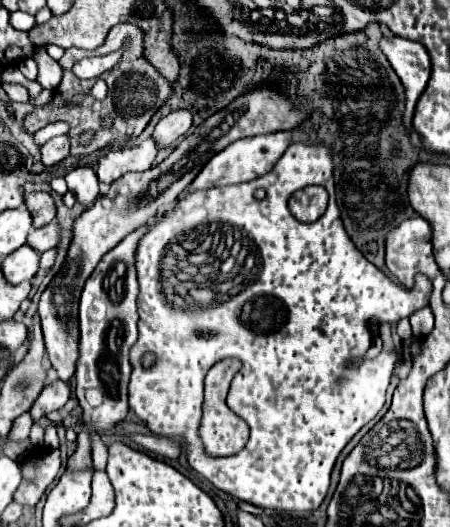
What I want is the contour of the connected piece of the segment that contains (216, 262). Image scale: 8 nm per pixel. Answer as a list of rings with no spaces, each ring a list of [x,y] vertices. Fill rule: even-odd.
[[[324,143],[290,145],[288,151],[276,163],[276,167],[268,175],[256,179],[254,183],[250,181],[250,183],[228,185],[220,189],[214,187],[206,191],[192,191],[188,195],[182,193],[170,211],[156,215],[152,225],[148,223],[148,231],[140,237],[136,247],[136,273],[140,283],[140,293],[138,293],[140,335],[134,347],[130,349],[130,363],[132,363],[132,379],[128,385],[130,409],[136,411],[138,417],[142,417],[142,421],[150,427],[152,433],[170,439],[178,437],[188,453],[186,457],[190,467],[196,469],[200,475],[204,475],[216,489],[226,491],[240,501],[248,501],[264,509],[272,507],[284,511],[314,511],[320,507],[320,503],[328,493],[330,473],[338,459],[338,453],[384,407],[384,395],[390,385],[394,363],[399,357],[396,352],[388,352],[378,355],[376,359],[364,359],[364,353],[372,345],[368,317],[375,315],[381,322],[396,323],[400,319],[410,317],[410,313],[414,313],[416,309],[426,307],[432,291],[430,280],[422,274],[416,279],[412,289],[396,285],[392,279],[388,279],[354,247],[342,223],[296,221],[296,217],[288,209],[288,199],[294,195],[294,191],[304,189],[304,185],[316,185],[316,181],[322,181],[322,177],[330,175],[332,171],[334,171],[334,161],[332,161],[332,149],[328,145]],[[256,189],[264,189],[268,193],[264,201],[254,199]],[[228,231],[230,231],[232,253],[222,253],[224,251],[222,247],[226,247],[228,243]],[[238,267],[240,271],[242,267],[244,271],[252,269],[252,283],[248,283],[248,287],[268,287],[268,291],[260,291],[260,299],[268,295],[268,305],[264,311],[260,311],[264,303],[256,303],[256,291],[252,291],[252,303],[248,303],[252,309],[262,313],[259,320],[251,326],[254,332],[248,331],[248,327],[244,327],[244,323],[236,319],[236,315],[240,315],[240,307],[244,307],[240,295],[236,293],[240,293],[244,287],[240,287],[240,283],[228,283],[228,281],[234,279],[234,269]],[[148,351],[156,355],[156,365],[152,369],[142,369],[140,359],[142,353]],[[228,357],[242,361],[242,369],[232,379],[226,405],[230,407],[230,411],[234,411],[248,423],[250,439],[246,447],[232,457],[204,461],[205,449],[198,437],[198,423],[200,423],[204,401],[204,373],[212,367],[212,361],[222,361]],[[354,359],[360,359],[358,367],[350,367],[350,361]]]

